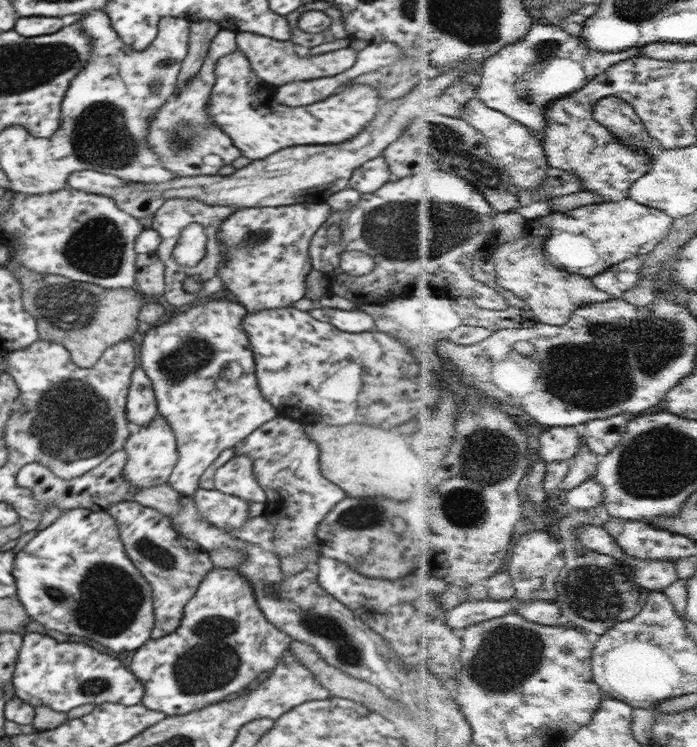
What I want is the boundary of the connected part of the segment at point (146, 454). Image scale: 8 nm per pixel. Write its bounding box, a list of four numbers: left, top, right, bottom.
[122,413,179,489]

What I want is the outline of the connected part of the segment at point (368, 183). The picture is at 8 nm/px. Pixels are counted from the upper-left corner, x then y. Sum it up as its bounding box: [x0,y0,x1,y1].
[348,155,393,194]

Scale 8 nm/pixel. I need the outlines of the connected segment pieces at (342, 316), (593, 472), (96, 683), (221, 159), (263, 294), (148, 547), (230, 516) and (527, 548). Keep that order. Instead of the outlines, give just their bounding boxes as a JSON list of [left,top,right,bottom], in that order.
[[309,305,376,332],[562,444,601,491],[13,630,145,713],[146,29,241,177],[217,203,332,312],[106,502,214,640],[191,488,251,530],[507,529,567,602]]

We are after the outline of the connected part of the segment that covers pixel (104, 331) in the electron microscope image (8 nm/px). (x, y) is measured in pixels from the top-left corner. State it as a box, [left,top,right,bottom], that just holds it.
[10,259,146,366]

